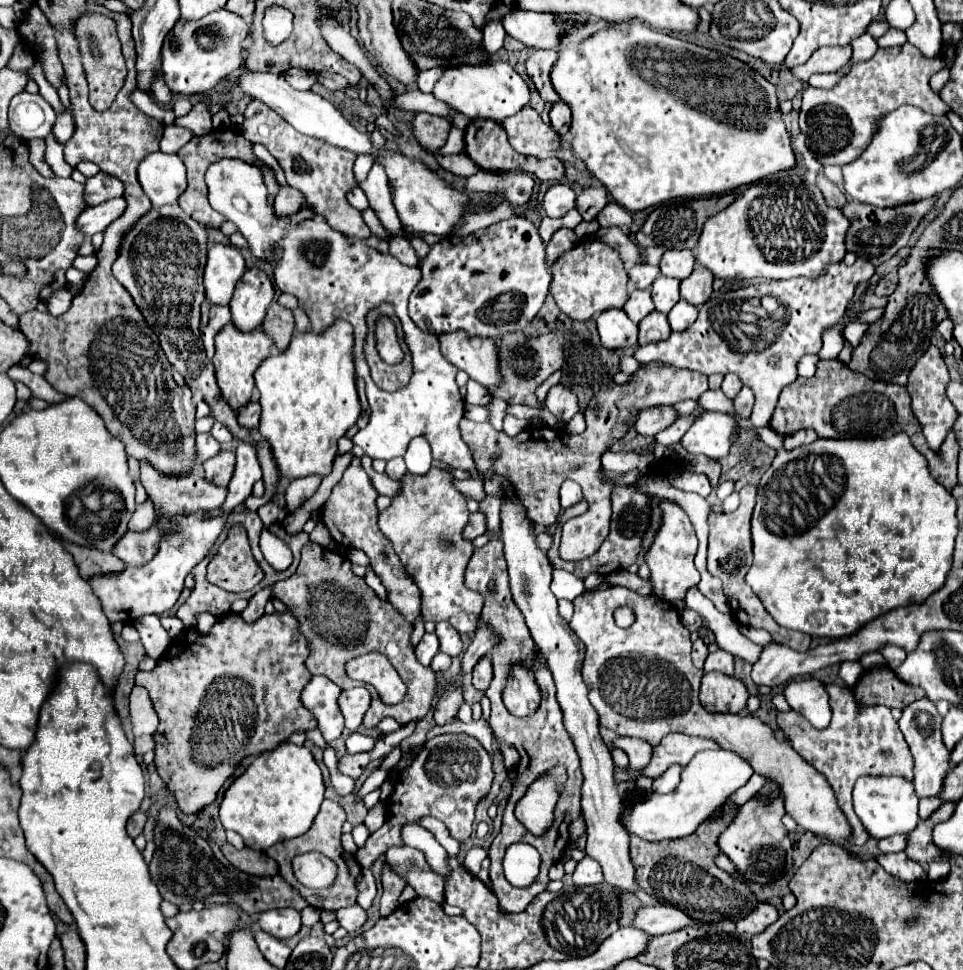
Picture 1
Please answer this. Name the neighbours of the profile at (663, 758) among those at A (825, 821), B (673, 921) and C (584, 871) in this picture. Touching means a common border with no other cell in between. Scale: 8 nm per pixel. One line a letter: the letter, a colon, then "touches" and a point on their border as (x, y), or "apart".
A: touches (689, 735)
B: apart
C: apart

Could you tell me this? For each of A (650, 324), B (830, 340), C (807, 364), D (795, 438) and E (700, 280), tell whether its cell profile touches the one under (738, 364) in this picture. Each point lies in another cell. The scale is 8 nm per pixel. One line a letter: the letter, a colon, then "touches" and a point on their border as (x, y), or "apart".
A: touches (658, 341)
B: touches (826, 331)
C: touches (801, 358)
D: apart
E: touches (706, 301)

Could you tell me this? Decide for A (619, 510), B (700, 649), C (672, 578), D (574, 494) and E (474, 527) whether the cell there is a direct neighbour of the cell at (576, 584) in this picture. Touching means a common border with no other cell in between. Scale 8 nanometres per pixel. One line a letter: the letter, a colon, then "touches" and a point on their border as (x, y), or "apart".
A: touches (568, 571)
B: apart
C: apart
D: apart
E: apart

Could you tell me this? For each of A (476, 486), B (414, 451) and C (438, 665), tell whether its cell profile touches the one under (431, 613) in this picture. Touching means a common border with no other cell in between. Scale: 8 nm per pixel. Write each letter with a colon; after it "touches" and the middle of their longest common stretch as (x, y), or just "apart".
A: touches (458, 489)
B: touches (419, 475)
C: apart

